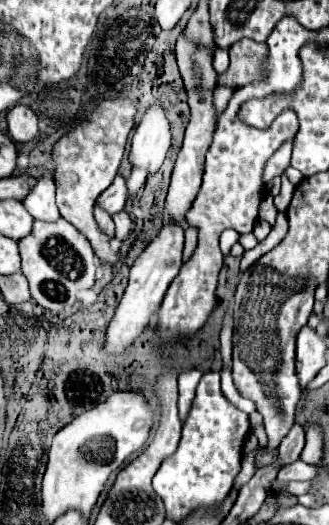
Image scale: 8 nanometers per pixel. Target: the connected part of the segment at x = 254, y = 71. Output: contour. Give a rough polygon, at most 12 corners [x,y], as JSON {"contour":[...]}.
{"contour":[[249,38],[229,48],[219,84],[241,88],[263,76],[267,48]]}

